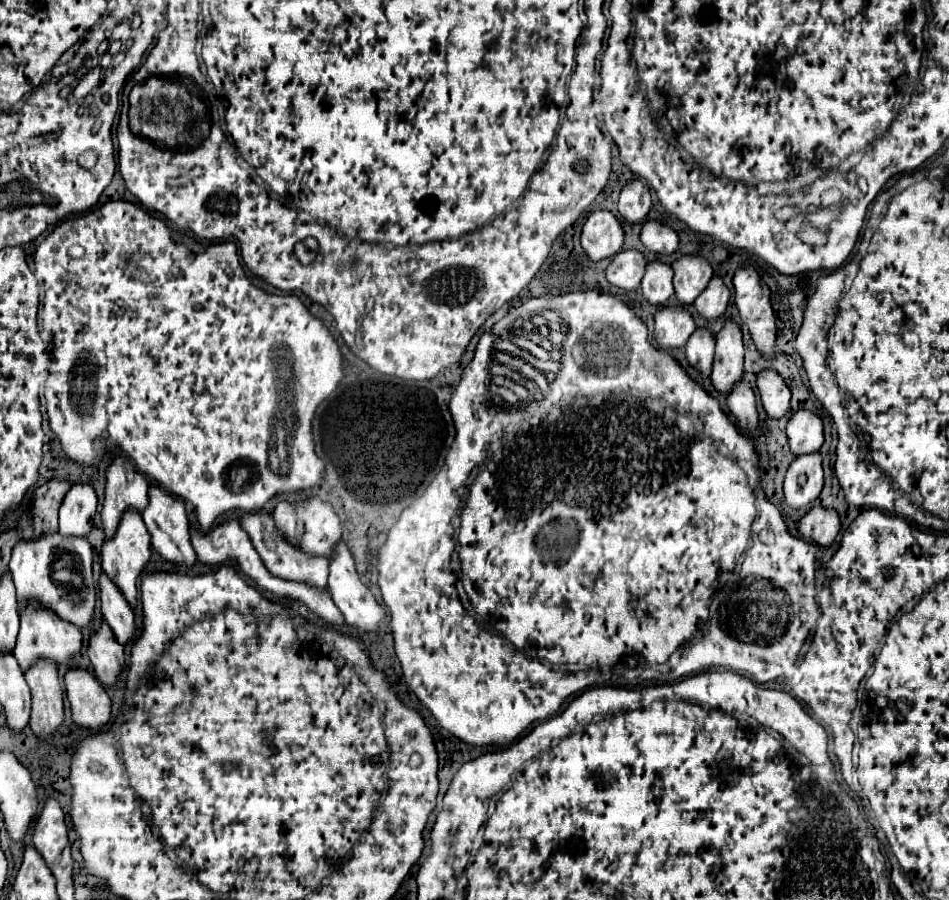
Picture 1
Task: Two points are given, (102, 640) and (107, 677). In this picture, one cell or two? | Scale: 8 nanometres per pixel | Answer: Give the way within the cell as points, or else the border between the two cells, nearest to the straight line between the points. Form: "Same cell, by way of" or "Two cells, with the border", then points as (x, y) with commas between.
Same cell, by way of (104, 659)

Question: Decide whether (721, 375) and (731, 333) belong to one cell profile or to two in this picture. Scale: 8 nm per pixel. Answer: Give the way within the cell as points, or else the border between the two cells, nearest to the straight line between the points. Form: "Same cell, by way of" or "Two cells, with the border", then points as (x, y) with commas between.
Same cell, by way of (729, 354)

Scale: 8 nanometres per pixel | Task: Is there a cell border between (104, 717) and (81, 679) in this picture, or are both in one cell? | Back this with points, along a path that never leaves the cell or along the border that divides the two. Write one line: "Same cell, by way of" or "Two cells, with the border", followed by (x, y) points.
Same cell, by way of (95, 698)

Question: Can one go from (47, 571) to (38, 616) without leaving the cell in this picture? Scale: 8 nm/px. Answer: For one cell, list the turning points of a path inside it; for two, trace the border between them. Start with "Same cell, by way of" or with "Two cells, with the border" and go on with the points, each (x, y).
Two cells, with the border (20, 607), (24, 606), (27, 601), (40, 602), (41, 606), (52, 609), (62, 619), (73, 623), (81, 630)

